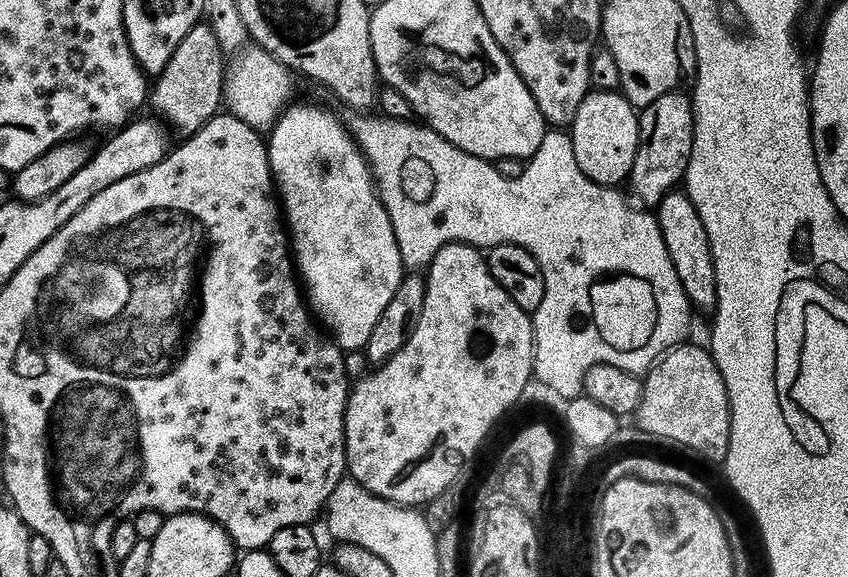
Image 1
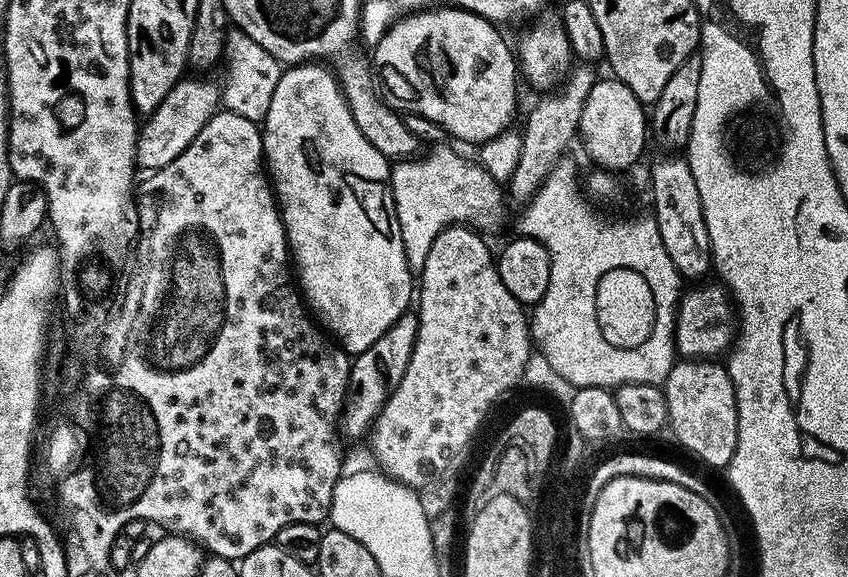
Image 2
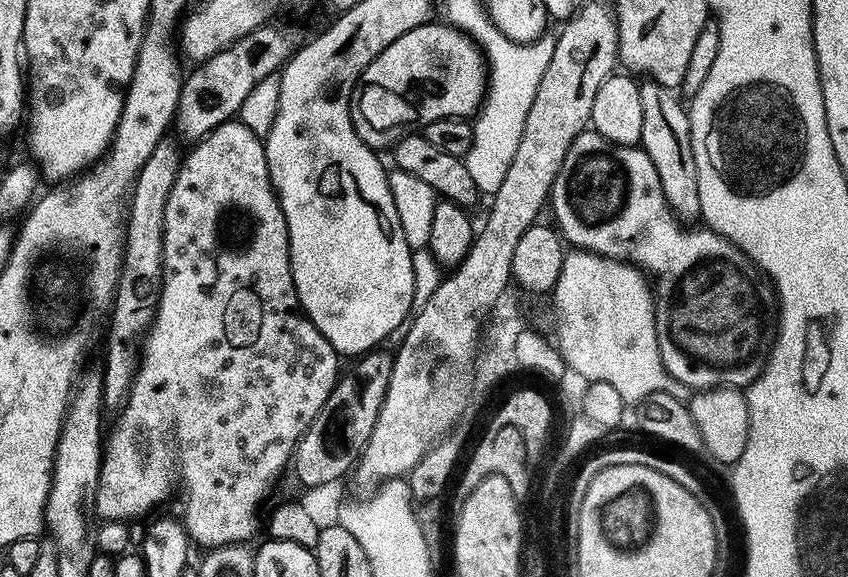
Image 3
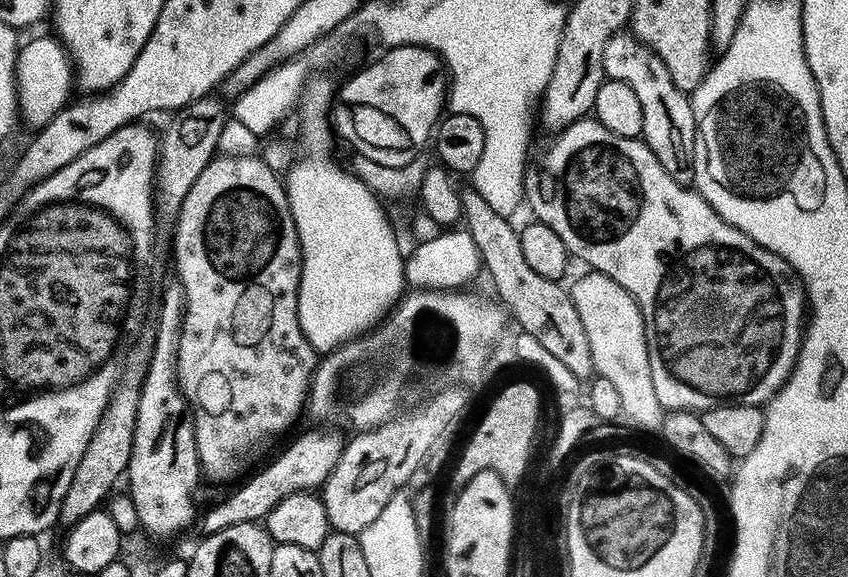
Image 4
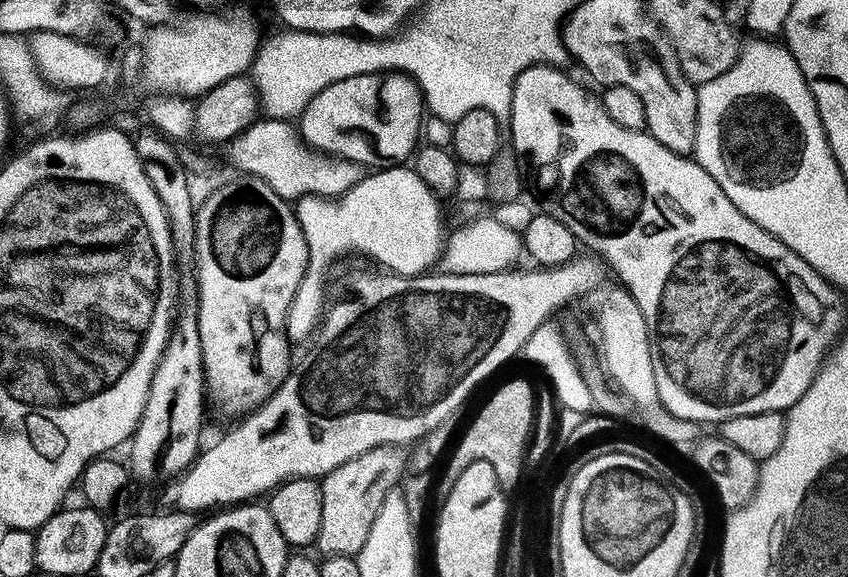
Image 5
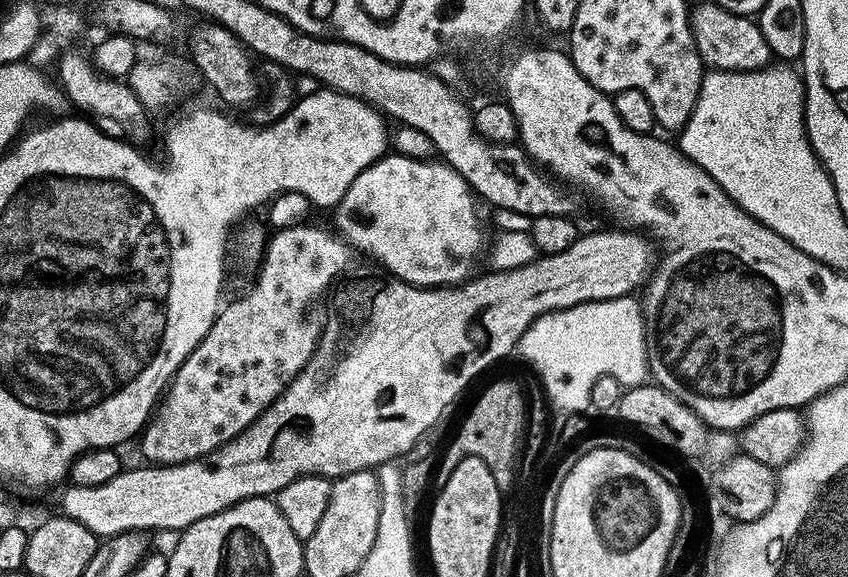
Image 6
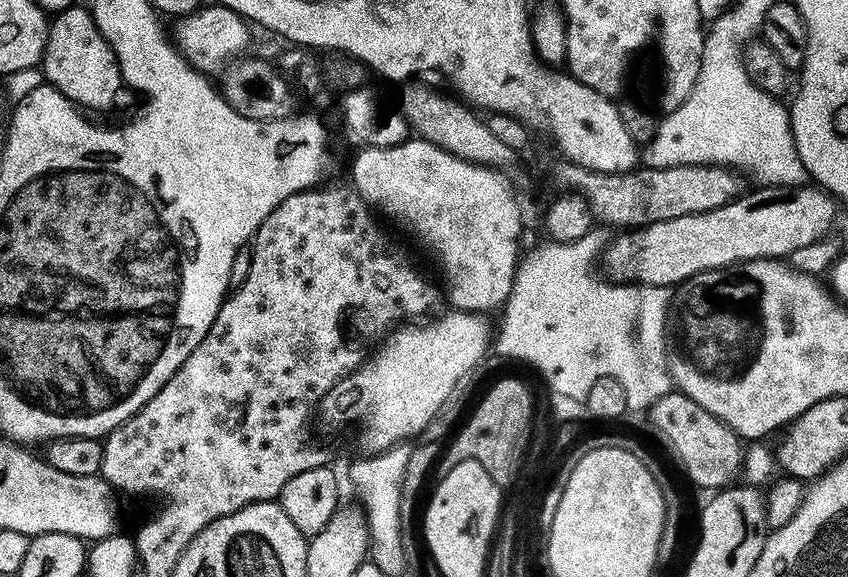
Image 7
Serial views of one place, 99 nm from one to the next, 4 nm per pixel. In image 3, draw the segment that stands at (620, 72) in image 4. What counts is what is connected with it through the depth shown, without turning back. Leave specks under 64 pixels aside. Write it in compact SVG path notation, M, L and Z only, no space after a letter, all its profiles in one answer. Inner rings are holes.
M640 84L642 98L642 134L640 144L658 170L658 182L662 182L662 194L670 210L681 222L696 222L701 219L698 198L698 166L694 166L692 135L688 121L688 108L680 105L681 97L673 89L660 84Z

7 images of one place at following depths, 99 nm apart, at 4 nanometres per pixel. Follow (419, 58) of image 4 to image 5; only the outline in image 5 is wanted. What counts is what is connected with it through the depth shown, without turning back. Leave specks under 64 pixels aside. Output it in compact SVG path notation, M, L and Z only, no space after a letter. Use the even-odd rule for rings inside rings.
M392 74L387 78L388 92L396 96L392 113L380 105L380 84L375 75L346 78L326 86L316 97L311 98L298 120L301 139L325 154L341 160L372 164L368 166L407 161L404 159L408 155L409 159L417 151L416 139L422 136L420 115L425 115L426 108L422 103L420 87L411 76Z

